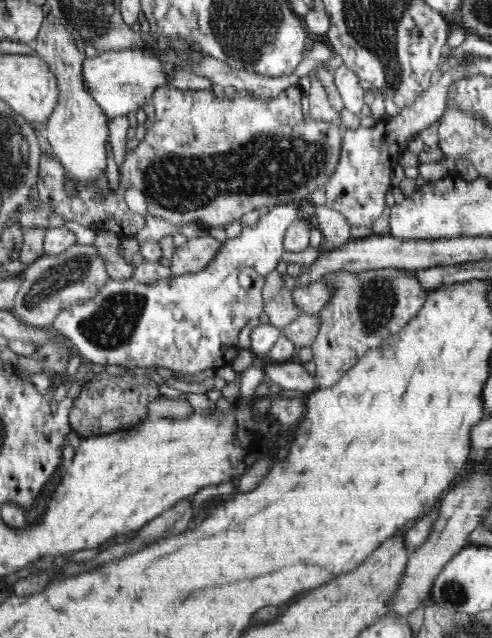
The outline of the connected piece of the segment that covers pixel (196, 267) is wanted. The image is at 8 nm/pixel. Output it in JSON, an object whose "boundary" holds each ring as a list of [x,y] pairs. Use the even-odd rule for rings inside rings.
{"boundary":[[[211,235],[189,238],[174,249],[169,270],[176,275],[202,272],[206,270],[206,266],[210,266],[220,247],[221,242]]]}

